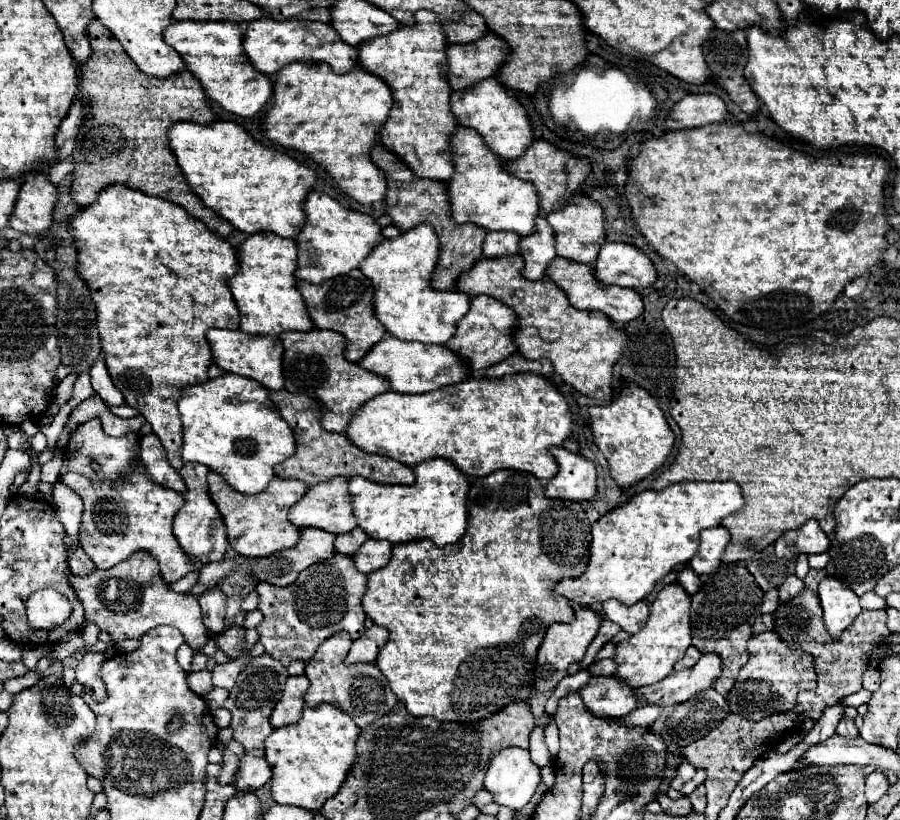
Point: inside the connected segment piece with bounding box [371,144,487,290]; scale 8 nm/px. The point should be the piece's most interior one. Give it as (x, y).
(410, 200)

